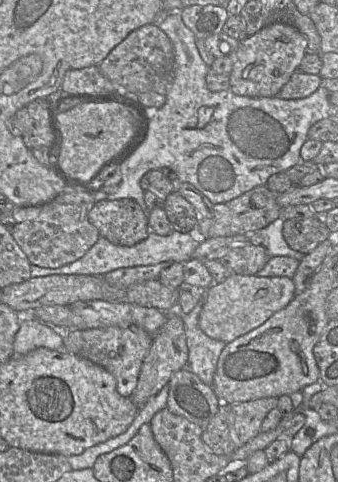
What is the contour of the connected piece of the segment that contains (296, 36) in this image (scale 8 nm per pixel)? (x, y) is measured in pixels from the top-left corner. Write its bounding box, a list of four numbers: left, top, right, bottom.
[230,23,308,98]

